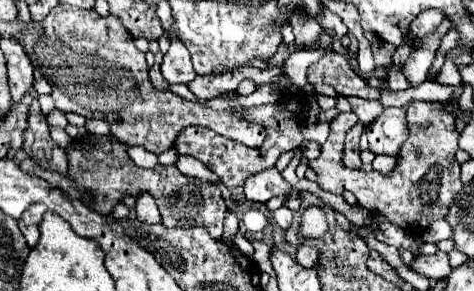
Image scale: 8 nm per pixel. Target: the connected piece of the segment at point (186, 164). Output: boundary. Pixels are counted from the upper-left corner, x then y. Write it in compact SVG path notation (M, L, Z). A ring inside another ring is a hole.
M180 155L176 157L176 169L182 173L182 175L188 175L188 177L200 177L202 181L210 181L210 183L218 183L216 175L212 171L208 171L198 159L194 157L186 157L186 155Z

